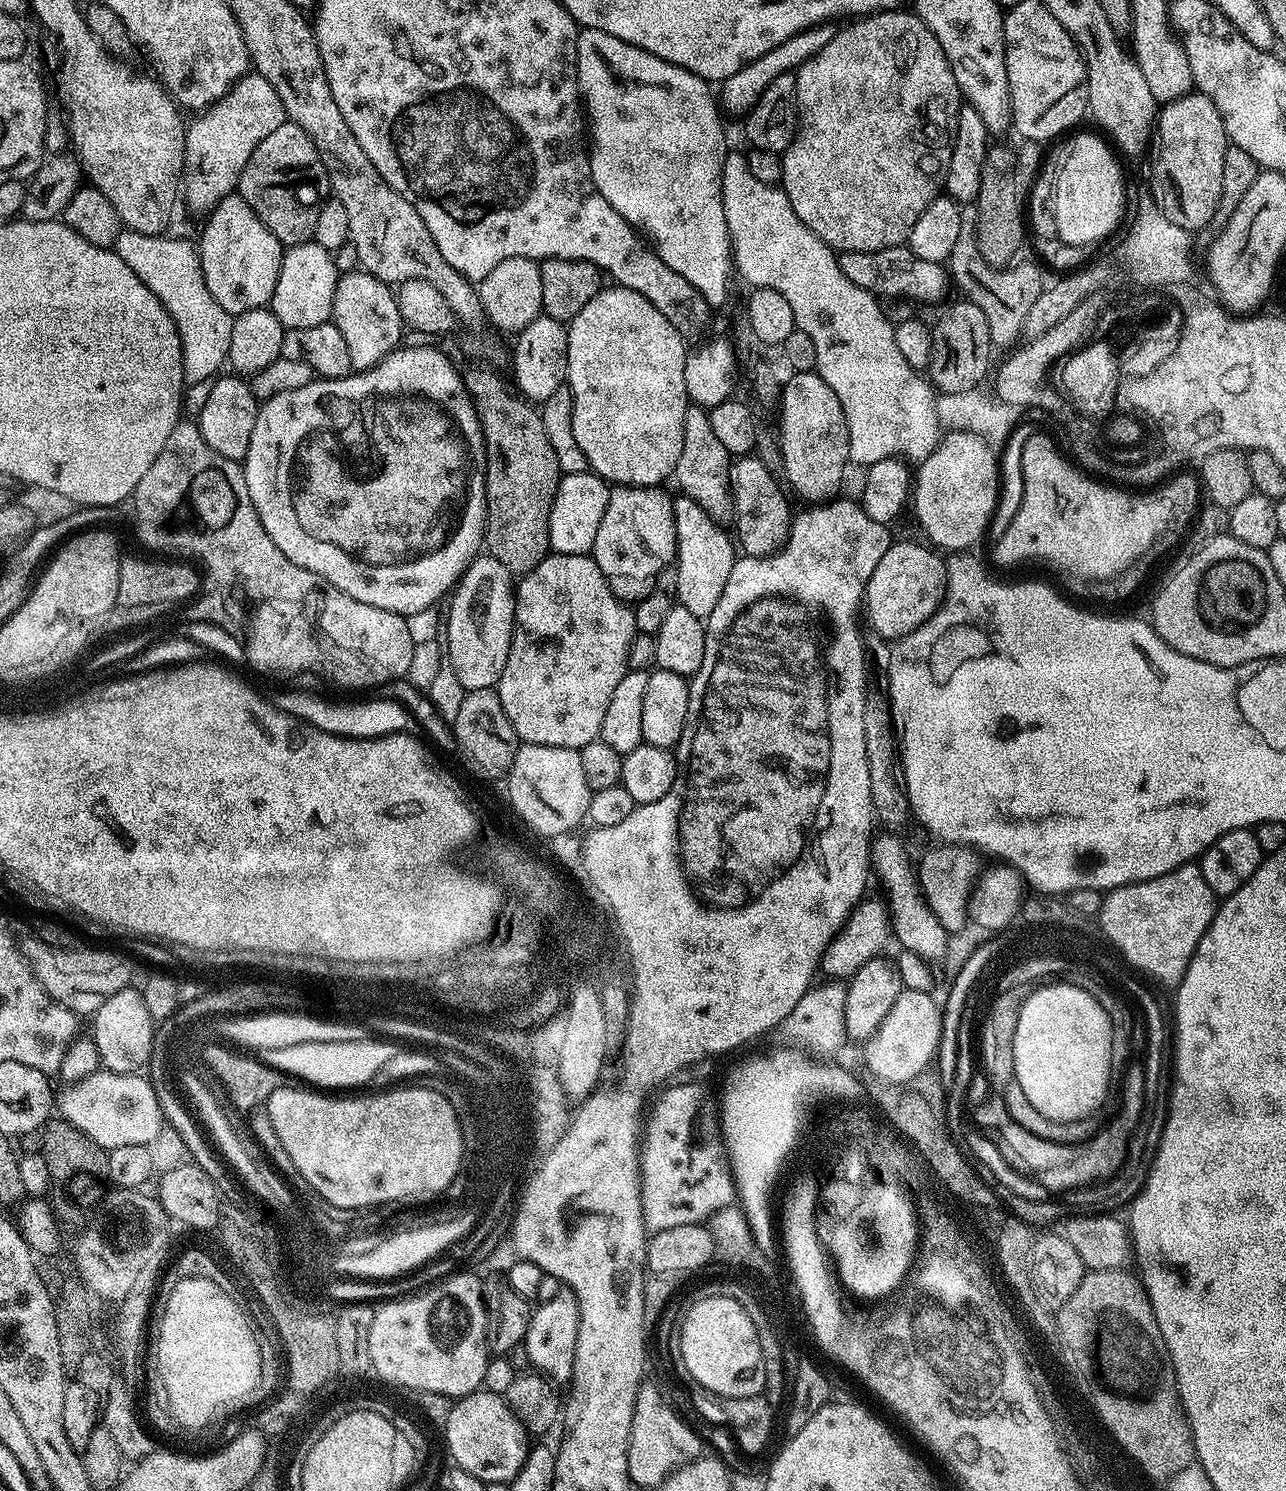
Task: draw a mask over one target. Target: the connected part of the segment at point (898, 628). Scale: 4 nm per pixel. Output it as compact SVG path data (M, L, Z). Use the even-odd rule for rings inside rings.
M908 540L901 544L889 543L886 554L882 554L878 566L874 566L874 574L870 574L870 582L864 591L866 620L888 642L895 642L901 636L918 630L918 626L929 620L944 603L948 565L939 551L924 544L911 544Z

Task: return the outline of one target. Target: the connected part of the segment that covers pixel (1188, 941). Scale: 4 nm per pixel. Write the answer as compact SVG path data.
M1193 862L1175 868L1162 878L1111 889L1104 896L1098 915L1099 931L1125 961L1137 968L1137 973L1145 972L1164 984L1179 986L1217 907L1218 897L1206 886L1199 863Z

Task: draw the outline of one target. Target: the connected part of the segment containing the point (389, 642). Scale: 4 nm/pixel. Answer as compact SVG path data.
M331 586L328 596L324 596L324 628L328 628L340 644L368 652L373 659L380 660L384 668L392 668L393 678L407 677L416 644L410 638L410 626L405 617L378 606L366 606L366 602L358 602L358 598L350 598L350 594Z

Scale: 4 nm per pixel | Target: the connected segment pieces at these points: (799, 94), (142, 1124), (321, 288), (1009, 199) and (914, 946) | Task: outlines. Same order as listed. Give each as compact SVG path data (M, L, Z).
M885 10L873 12L857 19L857 24L835 33L814 58L810 58L796 69L796 102L798 105L798 127L792 144L782 154L782 178L786 198L790 198L790 206L794 206L794 214L802 218L802 222L822 242L837 253L841 252L873 252L887 248L899 248L907 241L914 222L930 206L930 202L941 195L944 175L950 166L952 138L954 135L954 118L962 107L960 87L954 78L954 70L950 70L950 62L946 54L942 54L942 46L938 46L938 38L920 21L915 11Z
M98 1070L63 1090L64 1097L58 1100L63 1119L106 1150L114 1146L152 1146L160 1131L165 1131L164 1116L147 1075Z
M314 242L304 244L293 243L282 258L282 266L278 270L278 282L274 286L270 311L278 318L278 322L286 330L306 330L310 326L322 326L332 320L332 307L334 306L334 290L338 279L333 253Z
M993 143L982 166L982 182L974 201L978 210L976 245L986 262L1008 266L1017 259L1016 251L1024 244L1024 216L1026 217L1026 200L1025 197L1020 197L1020 190L1017 153L1004 144Z
M894 834L877 835L872 842L870 864L886 884L888 896L887 905L890 911L890 932L901 945L903 951L918 954L918 958L925 962L942 962L947 957L947 940L949 932L944 929L942 922L930 910L924 901L924 894L920 891L917 869L908 861L908 852Z

